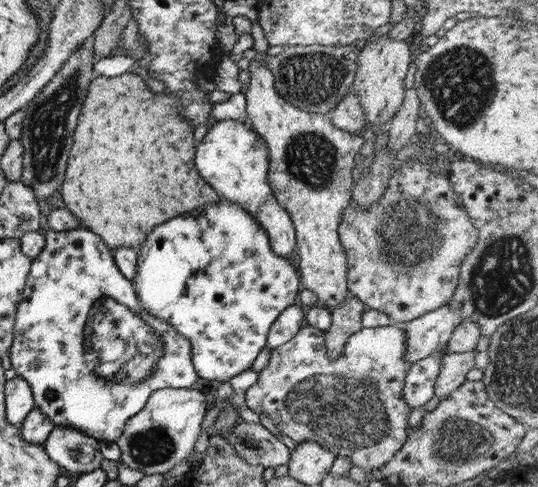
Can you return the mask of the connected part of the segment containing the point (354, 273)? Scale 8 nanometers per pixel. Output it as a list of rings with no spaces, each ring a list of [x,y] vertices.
[[[416,159],[402,161],[400,168],[390,173],[388,185],[384,189],[383,195],[375,203],[363,207],[350,200],[341,213],[342,218],[340,218],[338,233],[347,260],[347,289],[366,309],[382,311],[394,323],[405,323],[448,302],[457,285],[460,263],[465,254],[468,254],[477,242],[478,235],[477,230],[473,228],[472,220],[468,218],[468,214],[466,214],[465,208],[461,204],[461,198],[453,192],[448,176],[441,176],[436,172],[429,171],[428,164],[421,164]]]

